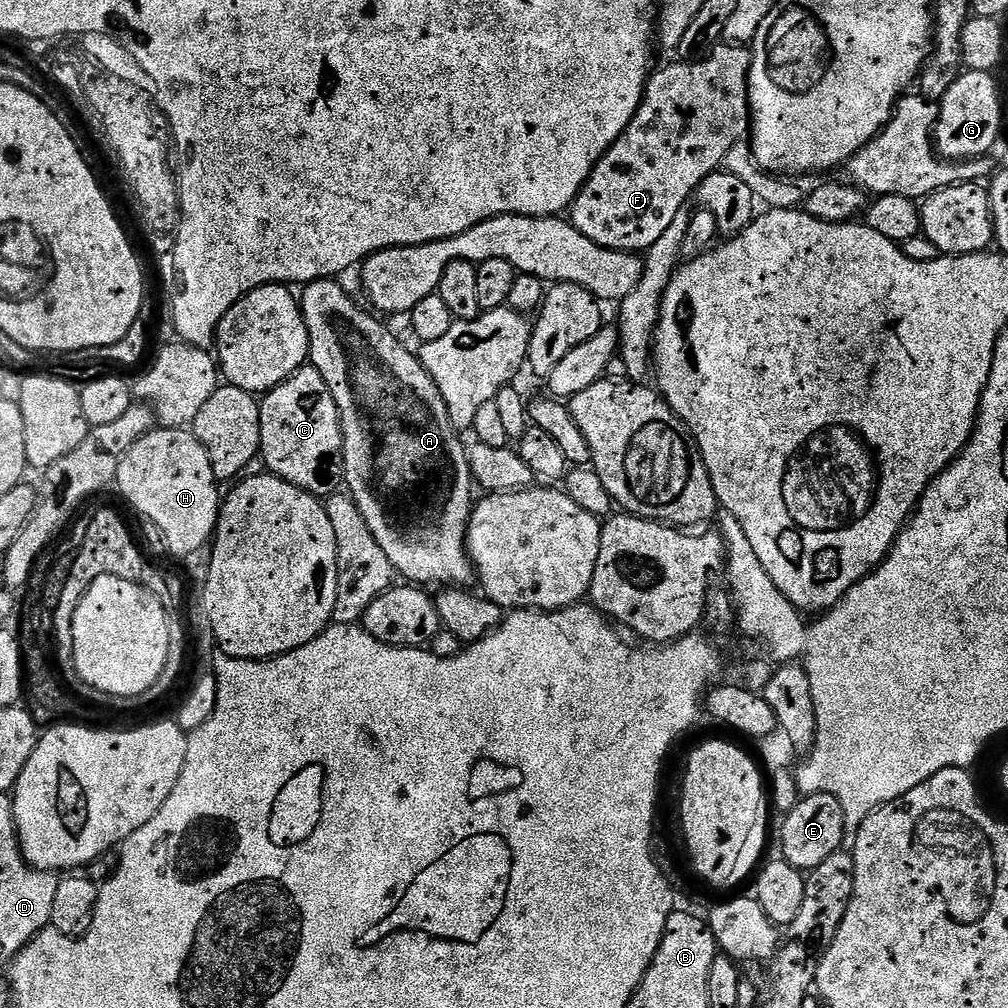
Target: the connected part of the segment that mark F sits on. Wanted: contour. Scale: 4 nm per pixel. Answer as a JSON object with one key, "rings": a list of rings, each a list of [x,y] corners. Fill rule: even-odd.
{"rings":[[[721,43],[720,47],[715,48],[703,58],[697,58],[691,62],[675,62],[676,64],[668,64],[664,69],[653,71],[648,81],[648,86],[644,94],[644,101],[640,103],[640,109],[636,112],[636,116],[630,122],[621,136],[616,139],[616,144],[605,154],[596,164],[595,170],[590,174],[590,178],[584,183],[576,201],[572,203],[570,209],[570,219],[573,226],[582,234],[586,234],[586,238],[590,238],[594,242],[598,242],[603,248],[613,248],[619,252],[643,253],[650,246],[654,246],[654,242],[658,242],[658,238],[662,238],[662,234],[666,234],[670,222],[674,222],[678,210],[682,210],[693,199],[696,188],[703,180],[717,171],[721,167],[720,164],[732,152],[732,147],[739,142],[740,139],[747,137],[750,132],[750,117],[752,108],[748,105],[748,75],[751,72],[752,54],[747,47]]]}

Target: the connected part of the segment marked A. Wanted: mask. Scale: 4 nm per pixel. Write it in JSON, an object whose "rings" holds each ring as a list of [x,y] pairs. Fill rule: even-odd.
{"rings":[[[336,278],[313,280],[311,284],[303,289],[304,296],[302,292],[299,301],[300,308],[304,312],[304,321],[310,334],[308,350],[311,367],[318,369],[322,374],[322,378],[326,378],[326,382],[330,386],[330,394],[334,394],[334,402],[340,411],[340,421],[344,431],[344,482],[347,491],[358,506],[362,518],[366,518],[366,526],[370,526],[374,538],[378,538],[378,546],[382,546],[382,550],[386,550],[386,556],[390,558],[390,562],[396,567],[397,573],[401,577],[405,576],[408,579],[405,581],[415,582],[420,586],[440,583],[440,585],[443,585],[445,583],[445,581],[443,582],[444,576],[448,576],[452,572],[452,548],[463,549],[465,547],[468,535],[468,521],[472,518],[472,509],[474,507],[472,488],[474,489],[474,481],[470,470],[470,462],[468,461],[468,448],[466,444],[460,441],[461,433],[452,424],[448,407],[436,385],[436,380],[422,366],[419,355],[413,349],[411,352],[382,321],[375,320],[375,318],[380,318],[373,315],[367,307],[365,307],[366,309],[359,308],[348,297],[347,290],[339,284],[340,282]]]}

